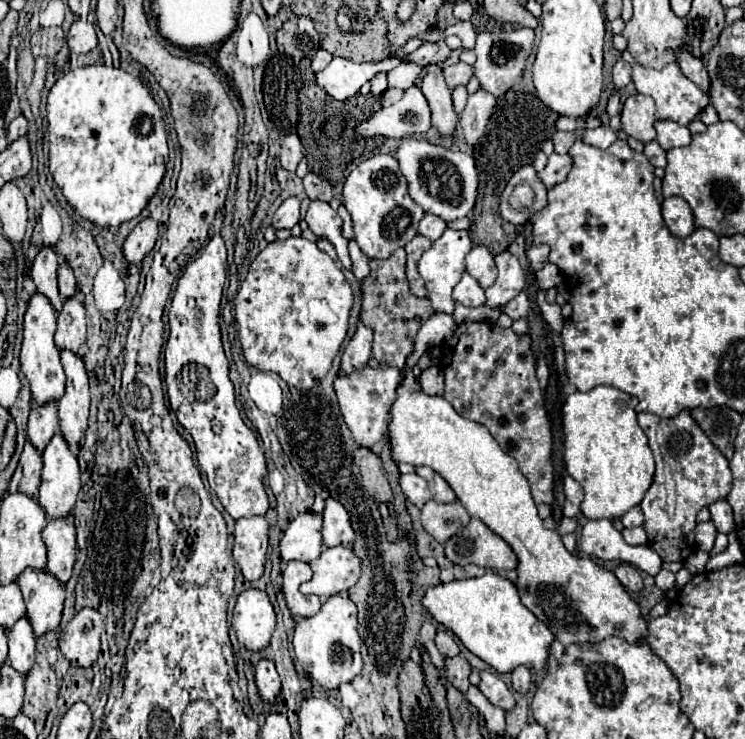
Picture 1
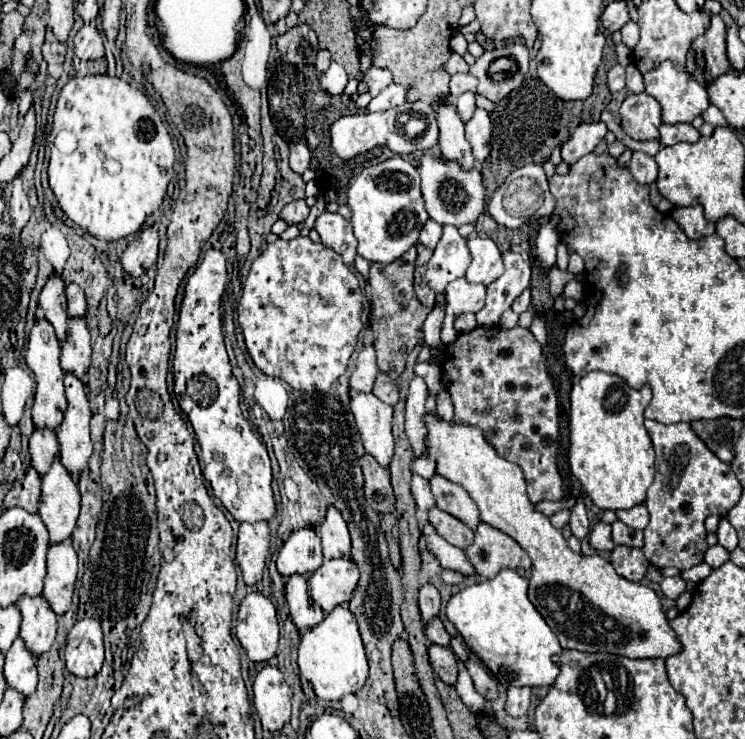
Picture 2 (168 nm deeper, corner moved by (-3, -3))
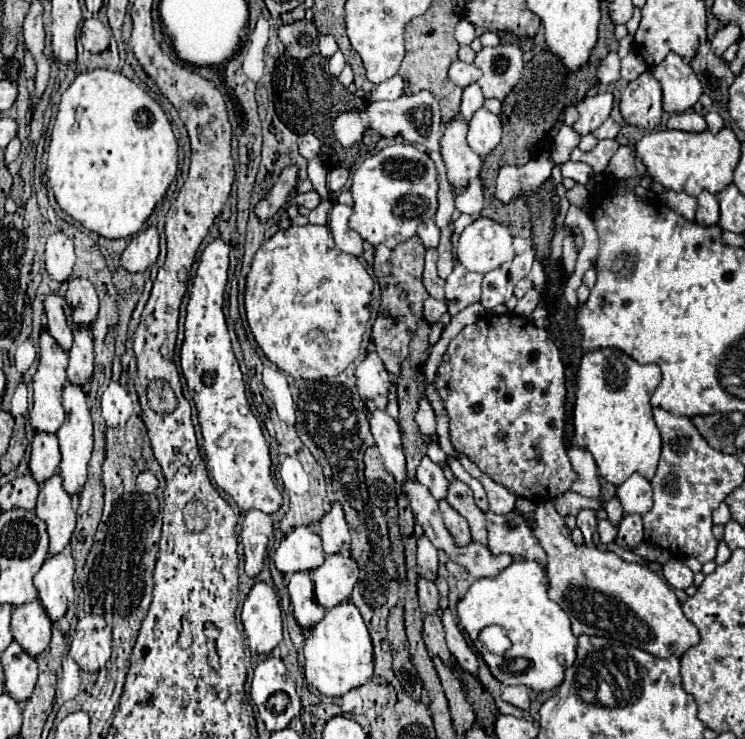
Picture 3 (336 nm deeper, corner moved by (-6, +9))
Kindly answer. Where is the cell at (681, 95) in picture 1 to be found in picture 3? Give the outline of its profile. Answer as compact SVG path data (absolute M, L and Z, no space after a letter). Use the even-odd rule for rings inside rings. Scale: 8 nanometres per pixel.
M669 52L667 58L651 72L663 88L663 110L669 114L693 108L693 104L703 94L703 86L697 74L675 52Z

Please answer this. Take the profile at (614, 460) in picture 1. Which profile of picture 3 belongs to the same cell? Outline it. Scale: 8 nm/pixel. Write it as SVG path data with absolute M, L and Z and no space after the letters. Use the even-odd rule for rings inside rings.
M615 348L585 354L577 374L577 402L573 412L575 442L593 454L599 476L619 486L631 474L639 472L653 478L661 452L661 436L653 422L649 398L661 382L661 370L655 364L637 364L625 352Z

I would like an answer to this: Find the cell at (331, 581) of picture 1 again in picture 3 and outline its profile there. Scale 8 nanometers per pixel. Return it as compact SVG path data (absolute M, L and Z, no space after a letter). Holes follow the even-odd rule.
M331 554L325 562L311 572L315 584L315 598L321 606L333 608L347 600L359 578L359 566L351 556Z

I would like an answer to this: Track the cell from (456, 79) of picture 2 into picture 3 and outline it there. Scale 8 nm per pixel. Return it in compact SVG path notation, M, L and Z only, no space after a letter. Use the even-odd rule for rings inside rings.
M457 60L457 62L453 62L453 64L449 66L449 80L451 80L453 84L461 86L461 88L477 82L479 76L481 76L481 72L479 72L479 68L477 68L475 64L467 64L467 62Z

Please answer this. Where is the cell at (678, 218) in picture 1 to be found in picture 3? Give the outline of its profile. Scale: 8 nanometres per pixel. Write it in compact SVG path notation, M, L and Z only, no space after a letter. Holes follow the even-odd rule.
M703 190L697 196L697 216L695 216L695 222L701 224L701 226L711 226L711 224L717 224L717 220L719 220L717 198L713 194L709 194L707 190Z

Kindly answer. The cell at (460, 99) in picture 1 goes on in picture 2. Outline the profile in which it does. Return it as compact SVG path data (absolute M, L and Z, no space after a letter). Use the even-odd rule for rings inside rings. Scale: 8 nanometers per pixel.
M466 92L460 98L456 98L456 112L460 114L462 122L468 122L472 118L474 110L476 110L476 102L474 102L474 94L472 92Z

